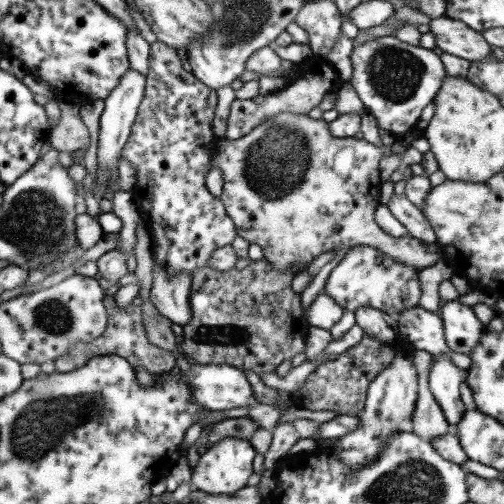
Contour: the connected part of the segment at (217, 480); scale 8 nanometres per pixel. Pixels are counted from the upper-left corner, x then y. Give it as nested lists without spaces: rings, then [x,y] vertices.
[[[229,436],[217,440],[215,444],[199,451],[198,465],[191,469],[192,483],[198,490],[208,494],[234,494],[248,484],[248,478],[253,473],[253,460],[257,452],[248,440]]]

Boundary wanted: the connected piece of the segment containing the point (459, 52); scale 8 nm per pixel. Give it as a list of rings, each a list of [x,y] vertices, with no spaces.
[[[447,15],[432,18],[430,32],[434,33],[436,46],[444,53],[469,61],[482,60],[490,55],[491,44],[472,27]]]

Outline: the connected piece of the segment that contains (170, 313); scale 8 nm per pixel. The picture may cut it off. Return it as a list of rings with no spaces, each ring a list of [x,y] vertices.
[[[154,264],[152,280],[150,301],[158,313],[174,324],[188,324],[192,319],[188,297],[191,294],[193,276],[188,275],[188,272],[180,272],[180,275],[170,279],[164,267]]]

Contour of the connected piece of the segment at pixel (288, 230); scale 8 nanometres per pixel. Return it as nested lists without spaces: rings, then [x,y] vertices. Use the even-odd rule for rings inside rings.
[[[279,112],[270,122],[263,120],[261,126],[258,125],[242,138],[221,139],[212,155],[211,166],[221,170],[223,189],[219,198],[235,224],[237,235],[250,244],[259,244],[263,248],[264,258],[272,263],[274,270],[292,270],[296,275],[306,270],[322,252],[358,245],[377,248],[406,266],[424,269],[442,258],[437,244],[428,244],[410,235],[398,238],[390,236],[375,221],[377,206],[381,204],[380,189],[383,183],[378,164],[383,156],[395,153],[394,146],[411,146],[415,139],[413,136],[413,133],[407,132],[396,138],[392,146],[374,146],[363,138],[332,136],[329,122],[323,118]]]

